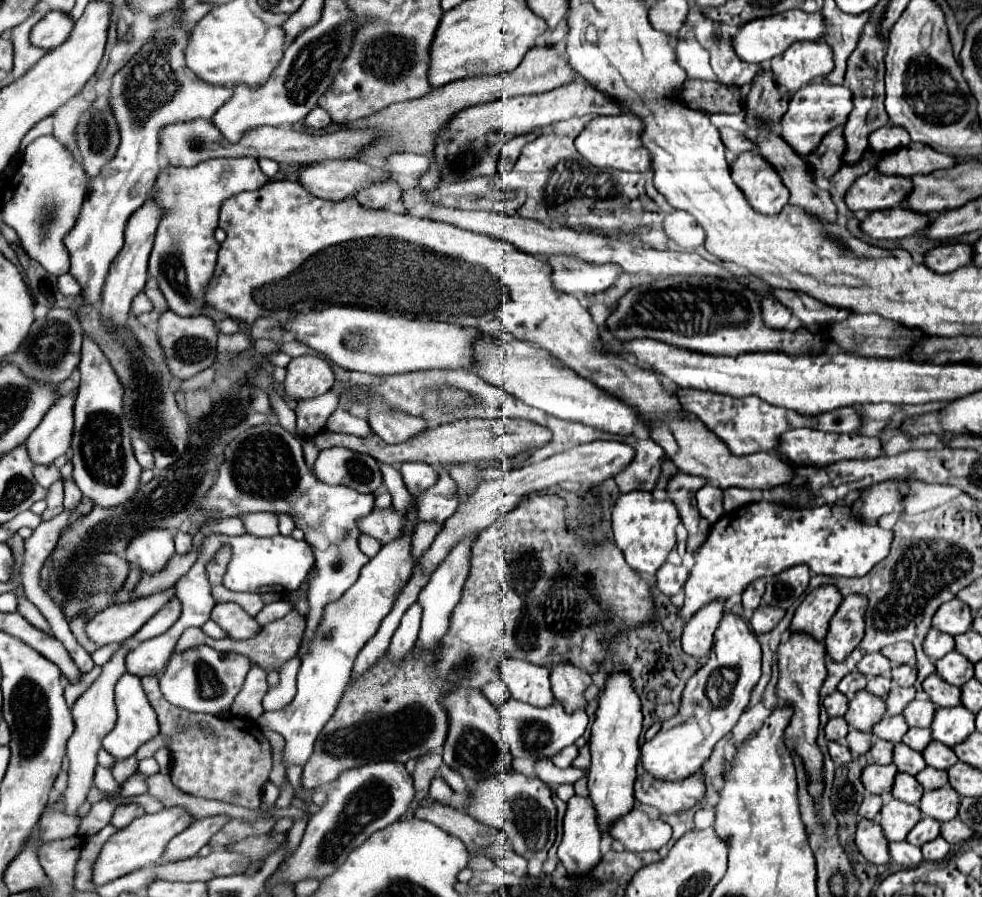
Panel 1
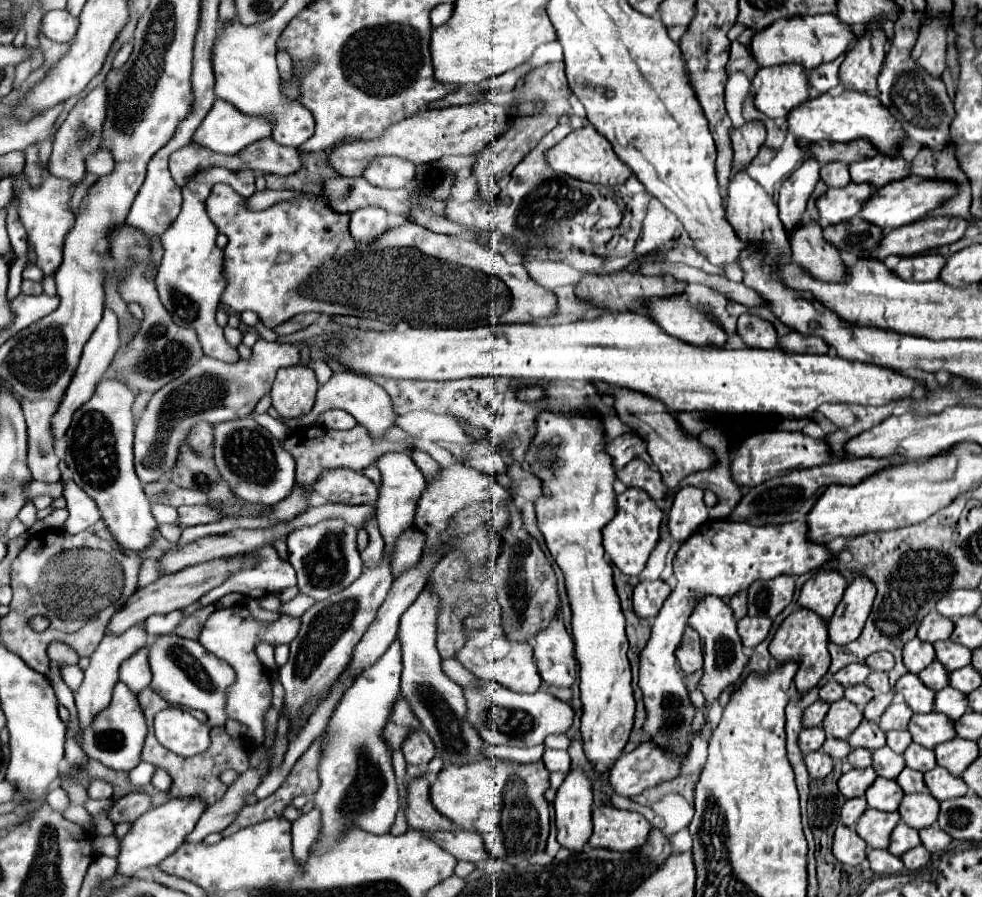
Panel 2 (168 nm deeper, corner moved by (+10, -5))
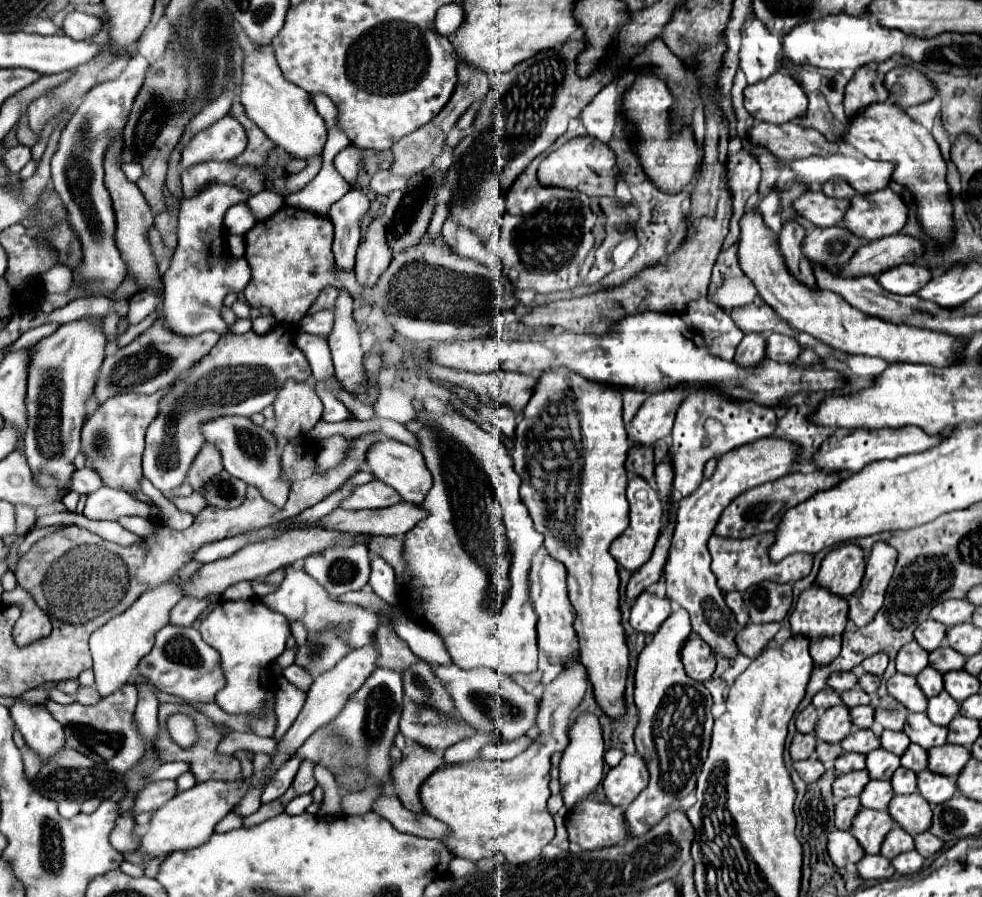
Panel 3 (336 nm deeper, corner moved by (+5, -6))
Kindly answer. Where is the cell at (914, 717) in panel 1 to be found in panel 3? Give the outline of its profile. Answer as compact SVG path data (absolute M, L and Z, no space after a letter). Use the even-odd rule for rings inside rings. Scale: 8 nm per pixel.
M884 696L884 698L880 698L880 702L876 704L874 720L876 720L876 724L880 724L882 728L902 730L902 728L904 728L906 714L908 714L908 710L906 710L900 702L892 700L892 696Z

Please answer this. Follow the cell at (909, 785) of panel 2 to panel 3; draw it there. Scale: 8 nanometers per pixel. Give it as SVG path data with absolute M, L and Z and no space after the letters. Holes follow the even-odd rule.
M898 768L890 778L894 794L914 794L916 792L916 774L906 768Z

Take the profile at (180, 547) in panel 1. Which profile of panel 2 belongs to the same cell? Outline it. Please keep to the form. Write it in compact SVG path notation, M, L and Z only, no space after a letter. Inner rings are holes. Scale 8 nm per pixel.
M159 525L159 533L171 541L171 543L177 543L179 537L181 537L181 527L179 525Z

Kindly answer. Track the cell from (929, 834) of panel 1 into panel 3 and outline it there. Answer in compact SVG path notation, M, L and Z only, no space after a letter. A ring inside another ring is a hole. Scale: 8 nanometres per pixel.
M892 828L888 834L886 834L886 838L884 838L884 842L882 842L882 848L880 848L880 854L884 856L884 858L888 858L888 860L892 860L894 856L898 856L898 854L902 854L902 852L910 852L910 850L914 850L914 844L912 844L912 836L908 834L908 832L904 832L902 828Z

